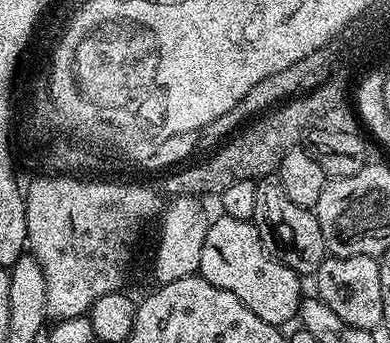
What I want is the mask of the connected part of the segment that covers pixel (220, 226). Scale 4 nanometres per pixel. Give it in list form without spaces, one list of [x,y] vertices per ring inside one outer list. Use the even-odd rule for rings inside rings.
[[[219,214],[211,222],[204,237],[204,253],[200,253],[197,274],[220,289],[228,289],[256,317],[275,325],[283,325],[299,314],[304,298],[303,280],[288,265],[275,259],[260,241],[260,233],[248,219],[233,219]]]

